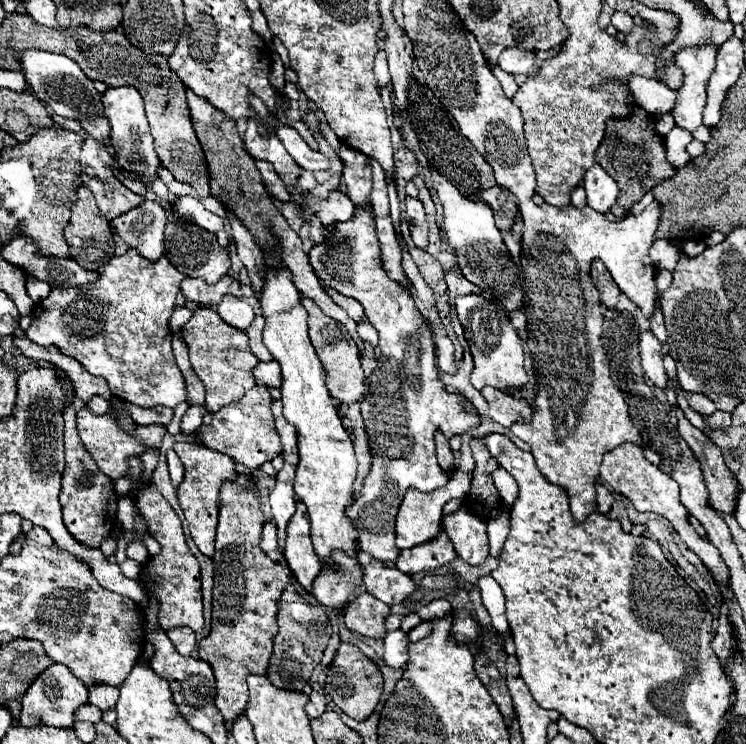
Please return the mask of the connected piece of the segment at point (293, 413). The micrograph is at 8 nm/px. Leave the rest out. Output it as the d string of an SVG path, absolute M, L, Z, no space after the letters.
M275 242L269 254L279 262L279 266L263 266L263 288L259 294L265 318L263 342L273 360L277 360L281 366L283 416L289 424L297 428L299 464L295 474L295 494L307 506L311 520L311 538L319 558L327 562L331 550L335 548L347 552L349 556L357 556L357 532L345 516L345 506L353 502L353 480L357 474L353 444L327 390L325 368L309 340L307 312L301 304L301 294L293 286L293 276L289 274L289 268L281 264L281 246Z

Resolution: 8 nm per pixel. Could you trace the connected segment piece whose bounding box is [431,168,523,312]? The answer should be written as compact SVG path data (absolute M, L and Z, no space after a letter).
M431 168L431 180L443 206L443 234L447 244L457 254L457 262L463 276L469 282L477 284L483 292L493 294L505 306L507 312L517 310L523 304L519 268L507 254L507 246L493 220L493 210L485 202L475 202L465 198L457 188L453 188L453 184L445 176L441 176L433 168Z

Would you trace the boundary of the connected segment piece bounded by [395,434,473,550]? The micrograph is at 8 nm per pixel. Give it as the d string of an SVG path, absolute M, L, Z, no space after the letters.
M463 434L463 442L461 442L461 452L459 452L459 458L461 458L461 468L457 468L457 472L453 474L453 480L445 486L445 488L439 488L437 492L419 492L417 488L409 488L401 506L399 506L399 512L397 512L397 548L403 550L403 548L413 548L417 544L423 544L431 538L435 538L441 530L441 510L445 506L447 500L451 498L465 498L467 492L469 492L469 484L471 484L471 472L473 472L473 456L469 452L469 440L471 436L469 434Z

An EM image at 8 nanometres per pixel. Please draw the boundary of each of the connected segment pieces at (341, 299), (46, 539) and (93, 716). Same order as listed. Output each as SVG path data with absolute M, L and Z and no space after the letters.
M327 288L327 292L329 292L329 296L333 296L333 300L355 320L355 322L361 322L363 318L365 318L365 312L363 312L363 306L355 300L355 298L347 298L347 296L343 296L343 294L339 294L337 290L331 290L331 288Z
M33 526L33 530L27 534L31 540L35 540L35 542L39 542L39 544L43 544L43 546L51 546L53 544L53 540L51 540L51 536L43 530L43 528L39 528L39 526Z
M83 704L77 712L75 712L75 722L99 722L101 720L101 710L93 704Z

